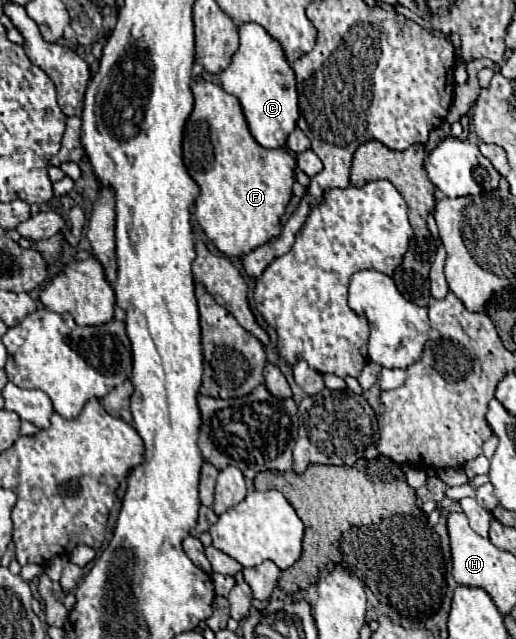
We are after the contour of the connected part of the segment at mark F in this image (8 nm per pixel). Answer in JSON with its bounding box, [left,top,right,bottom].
[182,79,296,257]

